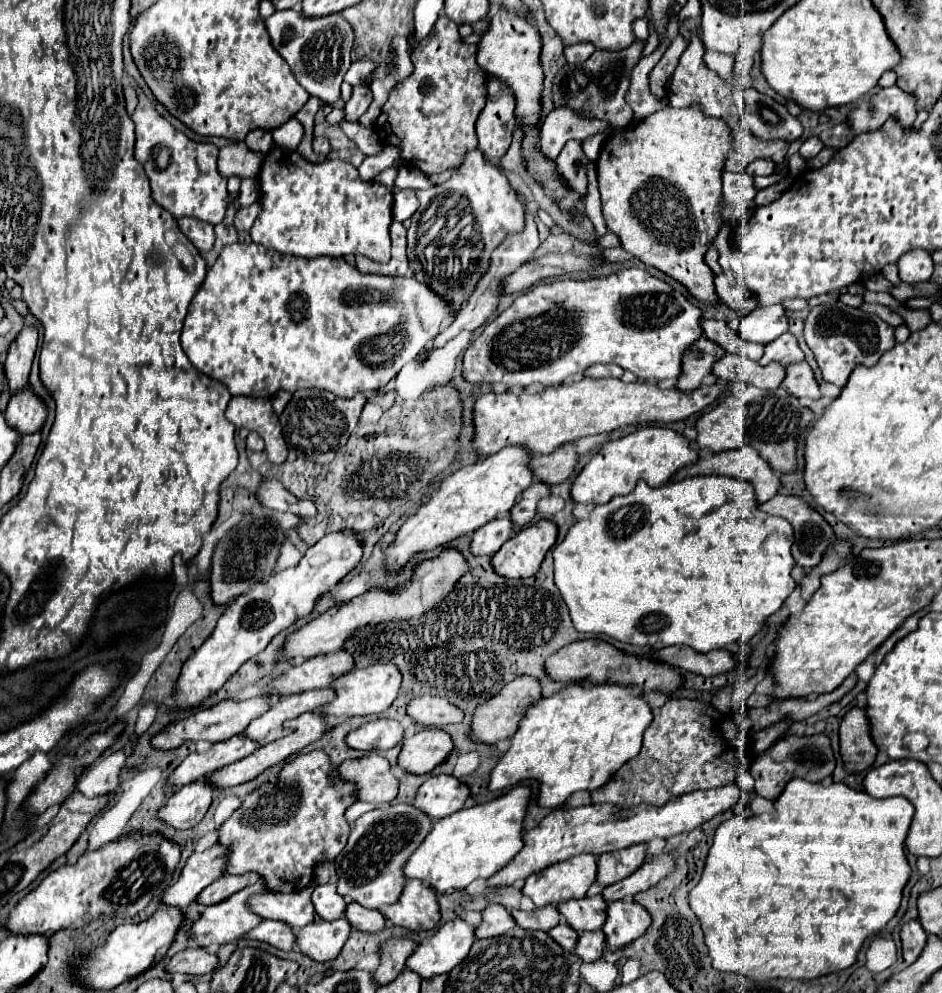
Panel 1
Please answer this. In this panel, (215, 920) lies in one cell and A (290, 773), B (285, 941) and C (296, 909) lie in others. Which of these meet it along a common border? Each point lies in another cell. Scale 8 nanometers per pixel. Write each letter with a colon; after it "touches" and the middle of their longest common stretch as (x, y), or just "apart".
A: touches (264, 883)
B: touches (252, 929)
C: touches (247, 905)

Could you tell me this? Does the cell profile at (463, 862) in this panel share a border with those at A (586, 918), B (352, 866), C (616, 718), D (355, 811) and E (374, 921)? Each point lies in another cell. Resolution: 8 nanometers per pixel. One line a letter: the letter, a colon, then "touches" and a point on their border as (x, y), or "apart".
A: apart
B: touches (415, 850)
C: touches (513, 786)
D: apart
E: apart

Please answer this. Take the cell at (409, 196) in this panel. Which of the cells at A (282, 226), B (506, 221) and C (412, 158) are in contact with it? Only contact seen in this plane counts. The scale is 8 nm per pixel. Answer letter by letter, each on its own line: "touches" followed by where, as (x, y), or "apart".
A: touches (392, 205)
B: touches (418, 204)
C: apart

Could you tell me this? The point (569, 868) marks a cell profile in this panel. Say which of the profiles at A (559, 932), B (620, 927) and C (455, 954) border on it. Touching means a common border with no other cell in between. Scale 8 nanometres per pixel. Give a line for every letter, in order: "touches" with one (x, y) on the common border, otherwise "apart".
A: apart
B: apart
C: apart

